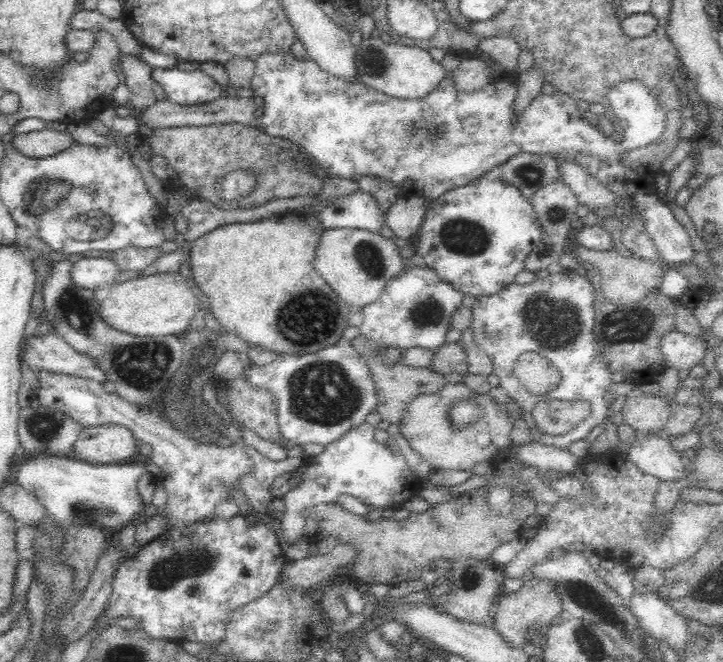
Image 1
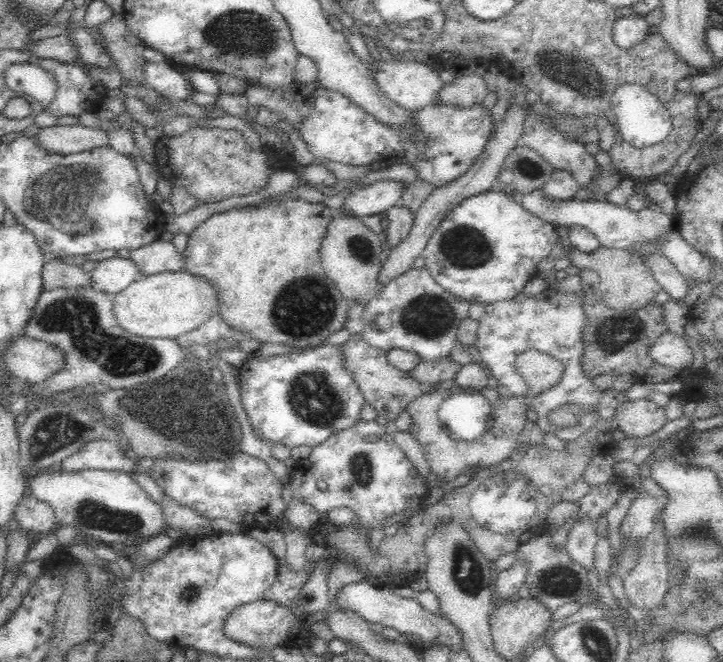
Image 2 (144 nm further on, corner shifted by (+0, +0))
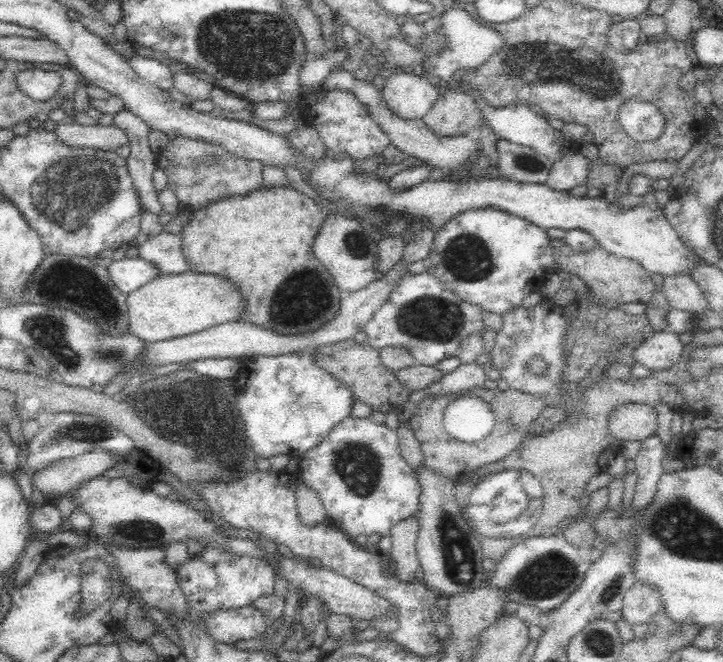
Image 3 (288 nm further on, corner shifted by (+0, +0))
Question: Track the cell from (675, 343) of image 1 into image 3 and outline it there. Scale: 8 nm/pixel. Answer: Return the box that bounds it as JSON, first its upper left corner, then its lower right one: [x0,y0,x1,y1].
[634,332,684,372]

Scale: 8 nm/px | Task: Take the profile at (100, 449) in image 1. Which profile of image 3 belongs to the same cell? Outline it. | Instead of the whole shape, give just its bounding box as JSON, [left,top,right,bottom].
[30,450,114,498]

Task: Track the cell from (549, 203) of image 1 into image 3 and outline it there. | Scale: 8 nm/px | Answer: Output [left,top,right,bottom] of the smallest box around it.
[548,150,594,192]

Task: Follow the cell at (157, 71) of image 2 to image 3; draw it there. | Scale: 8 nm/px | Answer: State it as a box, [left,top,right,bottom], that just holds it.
[128,56,174,90]

